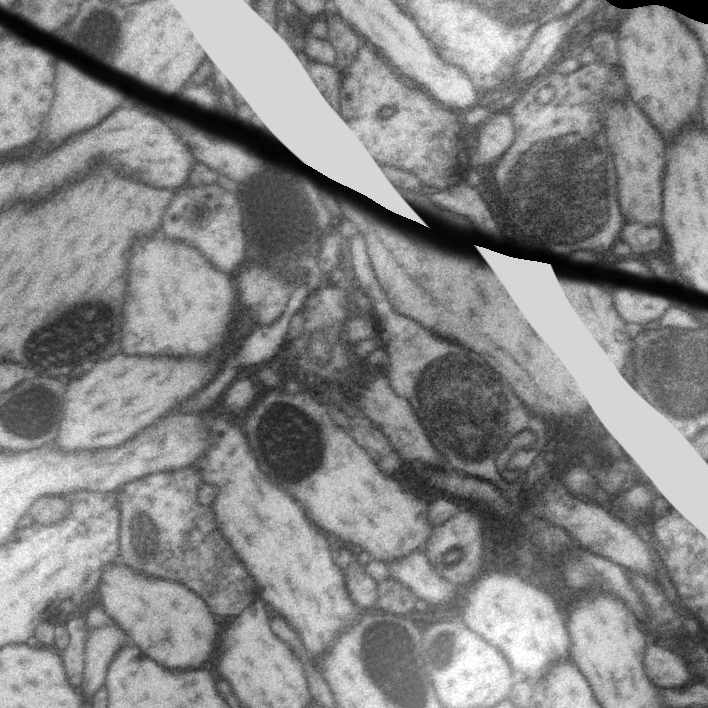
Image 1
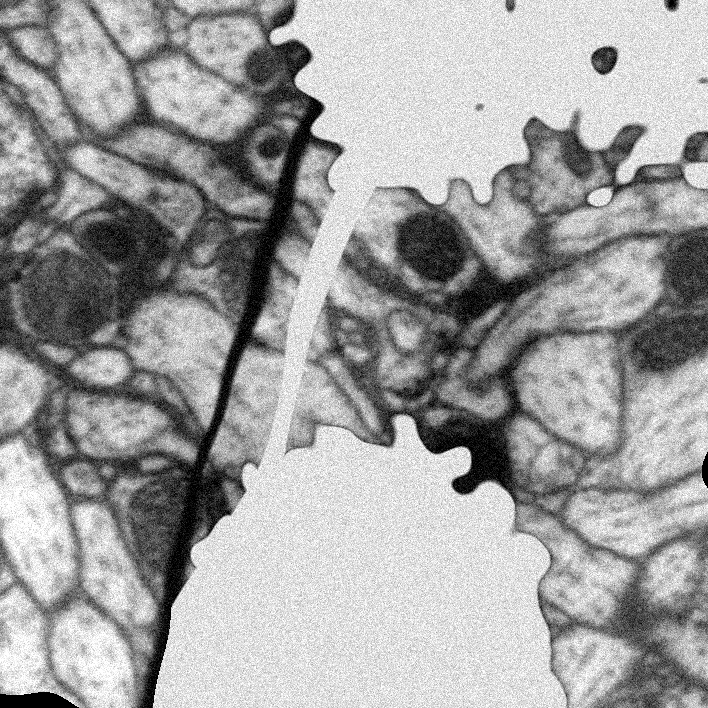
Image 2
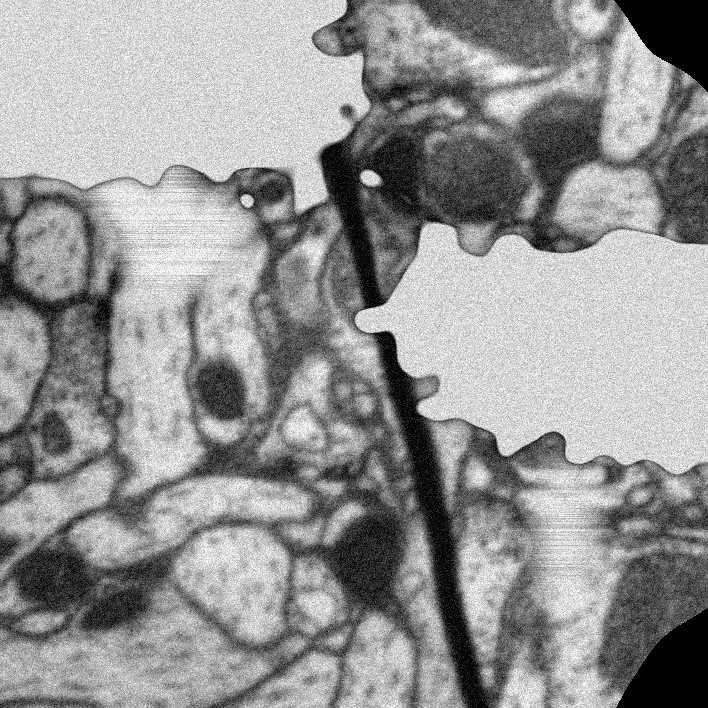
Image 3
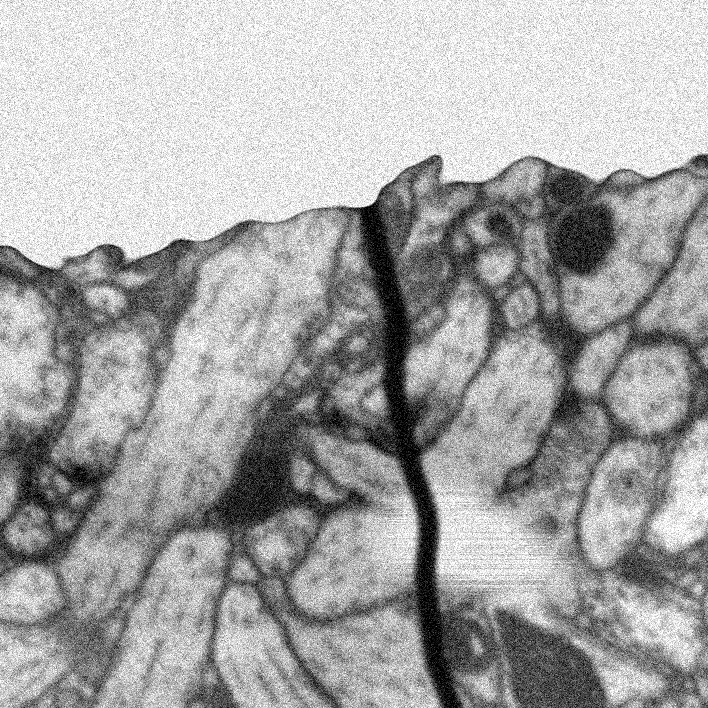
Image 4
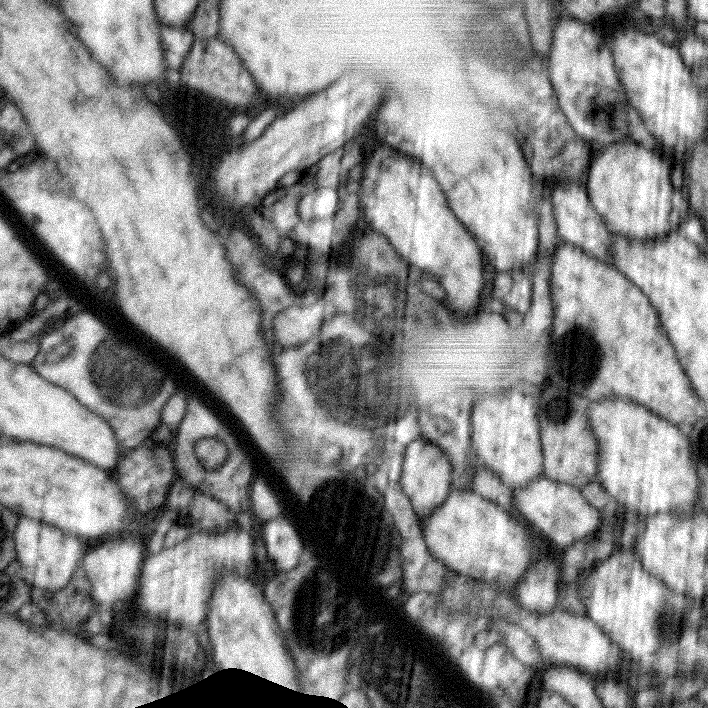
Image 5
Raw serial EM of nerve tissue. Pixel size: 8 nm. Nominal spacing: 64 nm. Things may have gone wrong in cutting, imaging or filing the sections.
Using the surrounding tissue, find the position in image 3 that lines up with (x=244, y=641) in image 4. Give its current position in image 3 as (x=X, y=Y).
(x=294, y=707)

